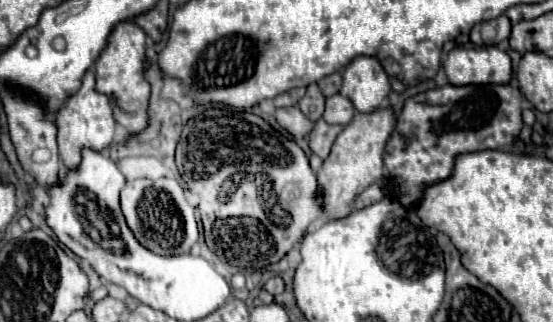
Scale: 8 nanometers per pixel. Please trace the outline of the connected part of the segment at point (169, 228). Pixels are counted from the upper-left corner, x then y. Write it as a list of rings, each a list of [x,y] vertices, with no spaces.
[[[176,179],[128,181],[122,189],[122,213],[138,243],[156,255],[184,255],[198,241],[194,209],[188,205],[184,189]]]

